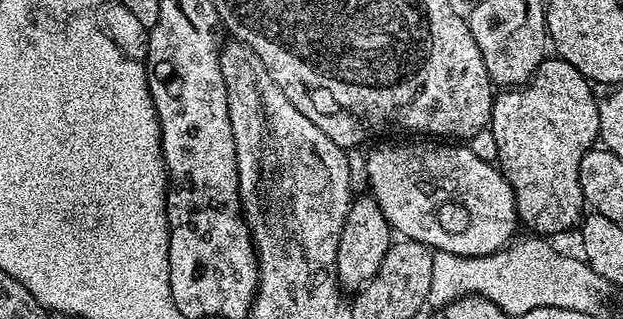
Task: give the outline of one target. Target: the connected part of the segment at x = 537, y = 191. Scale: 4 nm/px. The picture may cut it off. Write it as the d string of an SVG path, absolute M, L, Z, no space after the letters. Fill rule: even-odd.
M557 55L548 56L537 67L537 71L532 75L529 84L526 87L511 87L494 98L491 102L491 120L489 127L493 131L493 139L497 139L497 155L499 156L497 168L503 177L509 183L509 187L515 196L515 210L519 213L519 220L525 226L528 225L530 232L535 235L551 235L547 233L563 233L566 229L574 230L580 224L581 218L585 213L585 202L583 192L581 191L581 179L579 172L581 171L581 159L585 159L585 155L599 141L599 101L595 97L596 90L593 88L592 82L587 80L585 75L581 75L581 71L577 71L577 67L573 67L573 63L563 61Z

